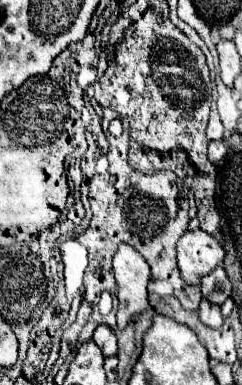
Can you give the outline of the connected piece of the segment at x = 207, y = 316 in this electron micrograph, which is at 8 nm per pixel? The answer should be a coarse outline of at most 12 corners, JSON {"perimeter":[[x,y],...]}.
{"perimeter":[[203,299],[199,317],[209,327],[225,321],[221,307]]}

